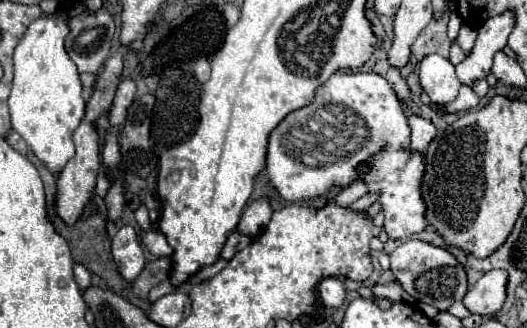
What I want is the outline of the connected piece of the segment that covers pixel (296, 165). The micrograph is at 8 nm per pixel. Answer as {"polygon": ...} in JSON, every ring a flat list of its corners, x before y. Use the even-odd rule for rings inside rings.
{"polygon":[[343,73,343,75,333,75,329,77,323,85,319,85,315,89,315,97,309,105,301,107,301,109,295,109,293,113,289,113,279,125,277,129,273,129,273,133,269,135,269,143,267,143,267,163,265,163,265,173,271,181,271,185,277,189,277,193,285,199,285,201,311,201,311,199,317,199,325,193,329,193,331,187,349,187,353,181,363,181,369,189,369,193,375,193,379,195,379,203,381,203,381,211,385,215,385,231,389,235,389,239,403,239,403,237,409,237,413,233,421,233,427,229,427,221,425,221,425,201,421,197,421,177,425,173,425,153,419,153,419,151,411,151,411,129,409,129,409,123,407,123,407,117,405,117,405,109,403,109,403,103,399,101,397,93,393,91,393,87,389,85,389,81,383,77,383,75,377,75,377,73],[365,163,365,173,359,171,359,165]]}

